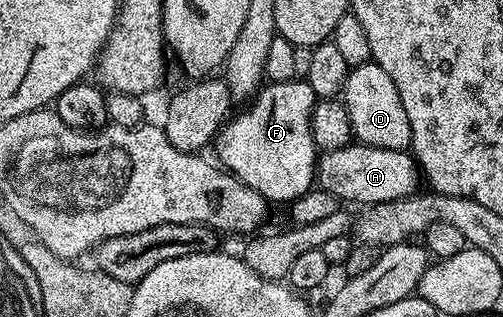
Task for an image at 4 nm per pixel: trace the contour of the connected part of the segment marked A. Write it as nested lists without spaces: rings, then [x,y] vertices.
[[[351,142],[334,152],[324,152],[318,160],[318,184],[326,192],[333,192],[341,201],[353,200],[356,206],[378,202],[405,200],[417,195],[416,183],[422,180],[422,172],[411,151],[370,148],[366,144]]]

